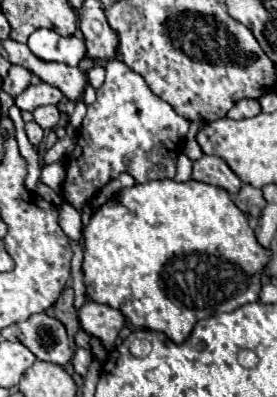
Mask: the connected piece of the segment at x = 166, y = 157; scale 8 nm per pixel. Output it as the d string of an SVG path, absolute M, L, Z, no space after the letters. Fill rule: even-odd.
M112 59L106 65L106 81L104 85L96 91L96 101L88 105L88 113L82 121L76 149L68 155L68 165L66 165L66 181L62 185L64 201L70 203L76 211L82 213L82 207L110 181L114 181L118 175L128 173L136 177L138 183L152 181L152 179L174 179L176 175L176 157L182 151L182 143L186 139L190 123L180 117L168 103L164 103L158 95L152 95L152 89L144 79L128 69L122 61Z

